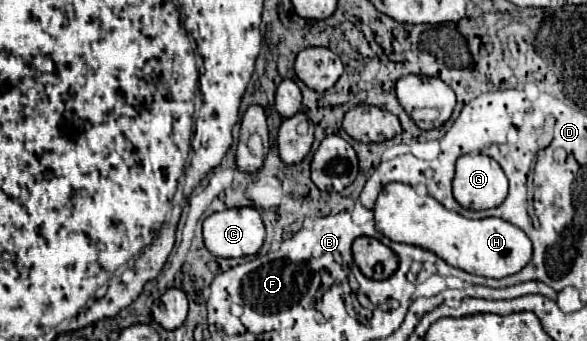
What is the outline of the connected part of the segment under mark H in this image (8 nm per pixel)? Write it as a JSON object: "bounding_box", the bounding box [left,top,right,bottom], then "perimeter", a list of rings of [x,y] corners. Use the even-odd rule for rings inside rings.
{"bounding_box":[373,183,533,279],"perimeter":[[[387,183],[377,197],[373,213],[377,231],[387,239],[429,249],[449,265],[475,275],[497,279],[513,275],[521,271],[533,255],[529,237],[509,221],[497,217],[467,219],[455,211],[445,209],[431,195],[417,195],[415,189],[405,183]]]}

